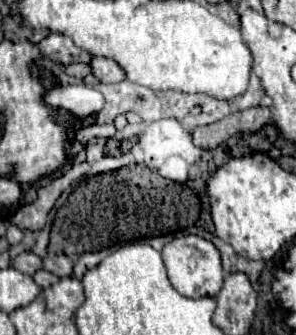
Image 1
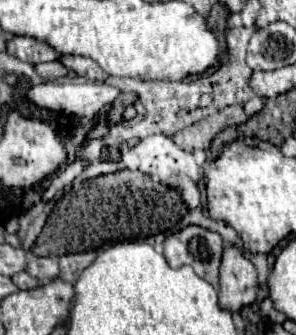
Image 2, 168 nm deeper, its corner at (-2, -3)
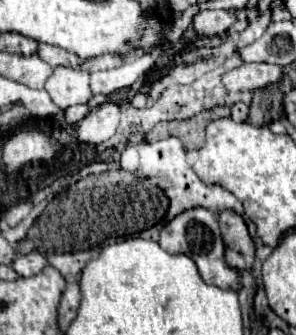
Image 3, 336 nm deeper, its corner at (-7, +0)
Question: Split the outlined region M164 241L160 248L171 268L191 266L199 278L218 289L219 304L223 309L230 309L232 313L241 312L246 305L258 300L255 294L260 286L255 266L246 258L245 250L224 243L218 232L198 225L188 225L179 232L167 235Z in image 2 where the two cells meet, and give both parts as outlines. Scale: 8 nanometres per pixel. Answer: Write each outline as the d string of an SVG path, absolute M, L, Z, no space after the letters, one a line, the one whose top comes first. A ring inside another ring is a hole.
M188 225L179 232L167 235L164 241L160 248L171 268L189 265L199 278L218 289L224 249L224 242L218 232Z
M224 243L219 268L219 304L232 313L241 312L246 305L258 300L258 277L255 266L246 258L245 250Z

